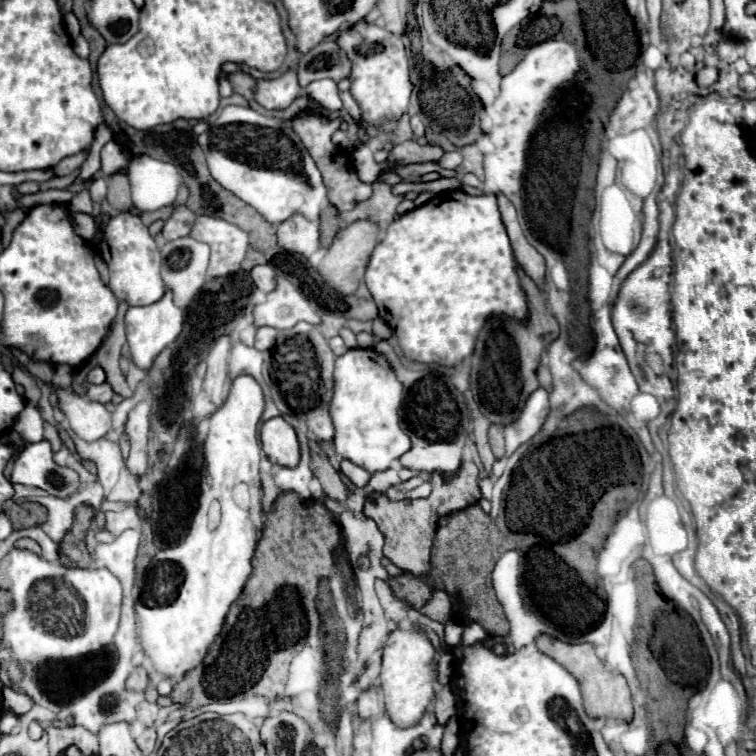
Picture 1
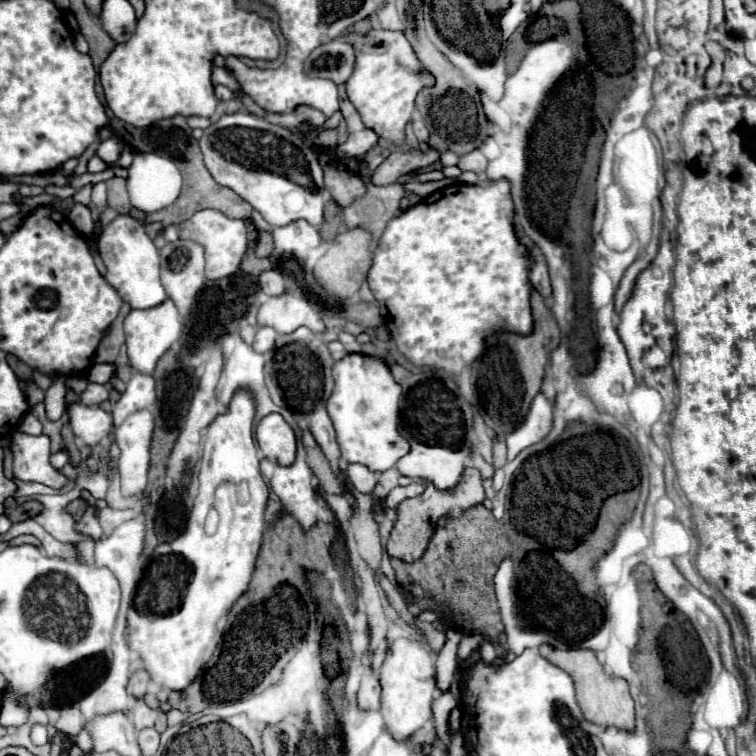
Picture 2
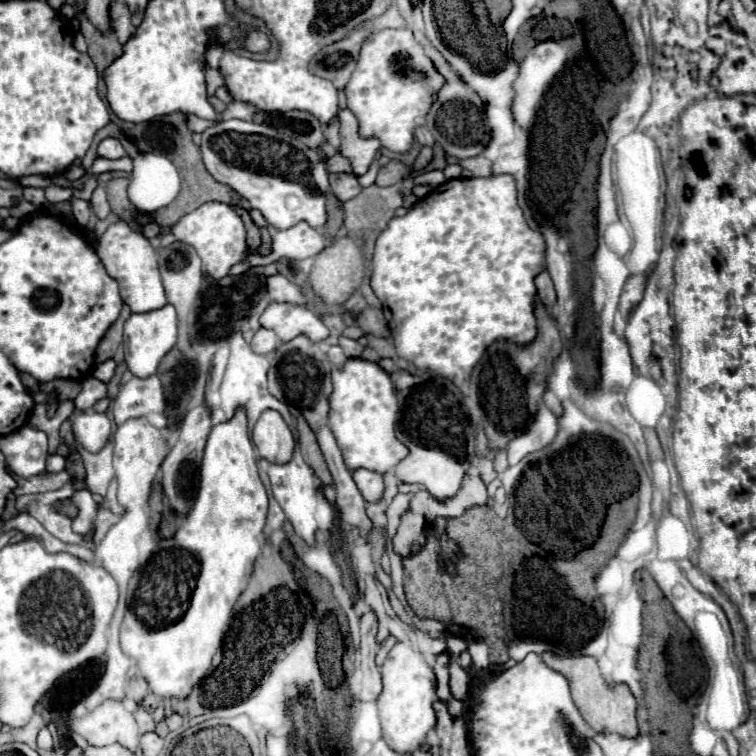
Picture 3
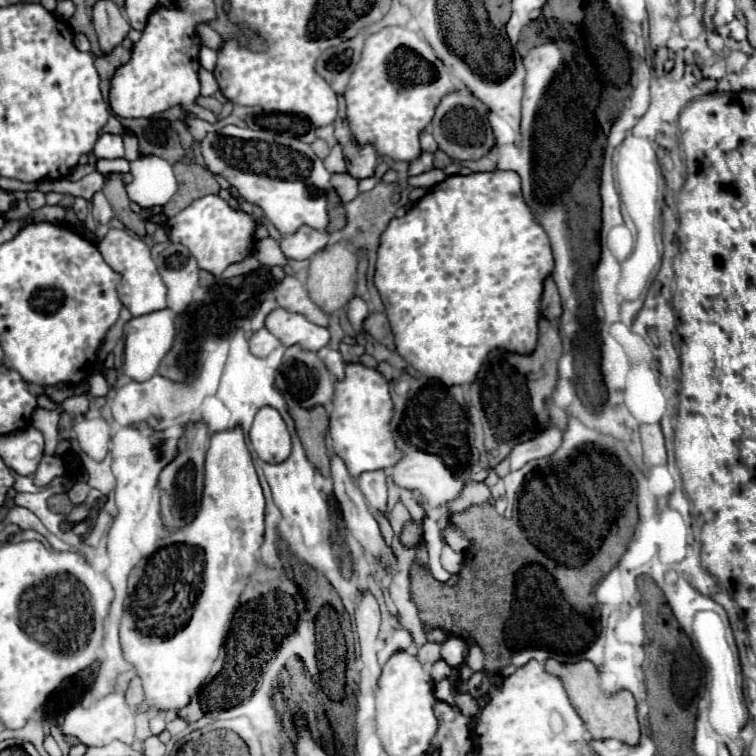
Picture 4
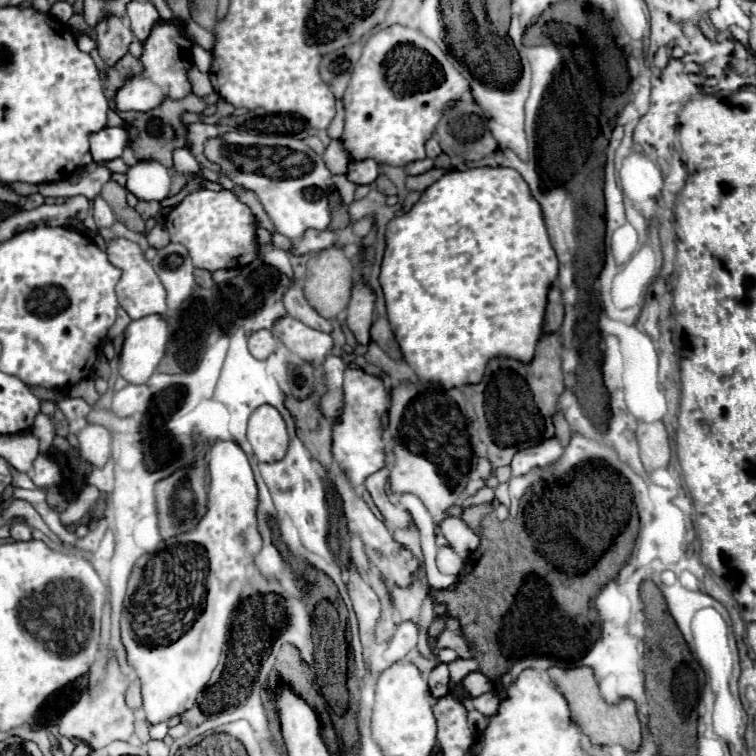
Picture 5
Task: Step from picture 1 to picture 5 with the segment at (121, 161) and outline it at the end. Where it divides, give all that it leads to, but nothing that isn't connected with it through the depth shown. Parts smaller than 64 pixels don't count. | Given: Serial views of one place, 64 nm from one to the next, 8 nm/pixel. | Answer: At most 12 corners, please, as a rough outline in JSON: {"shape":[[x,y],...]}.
{"shape":[[102,128],[90,136],[94,162],[120,158],[126,128]]}

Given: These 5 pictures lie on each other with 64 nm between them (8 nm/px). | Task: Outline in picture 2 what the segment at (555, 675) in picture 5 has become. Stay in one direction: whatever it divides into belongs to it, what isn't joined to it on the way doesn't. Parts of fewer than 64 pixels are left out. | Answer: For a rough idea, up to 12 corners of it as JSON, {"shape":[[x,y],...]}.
{"shape":[[592,650],[540,654],[572,676],[586,720],[634,728],[622,678],[608,676]]}

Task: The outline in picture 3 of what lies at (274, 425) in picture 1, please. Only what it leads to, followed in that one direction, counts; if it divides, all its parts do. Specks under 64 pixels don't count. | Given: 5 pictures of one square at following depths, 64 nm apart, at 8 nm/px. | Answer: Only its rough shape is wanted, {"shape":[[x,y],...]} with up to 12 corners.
{"shape":[[276,410],[260,416],[252,440],[262,458],[290,462],[294,436]]}

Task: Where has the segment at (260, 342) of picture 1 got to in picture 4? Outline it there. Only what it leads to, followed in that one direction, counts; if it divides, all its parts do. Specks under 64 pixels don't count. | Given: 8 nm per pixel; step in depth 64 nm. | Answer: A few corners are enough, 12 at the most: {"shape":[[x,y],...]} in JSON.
{"shape":[[266,328],[254,332],[250,350],[260,358],[268,356],[280,340]]}

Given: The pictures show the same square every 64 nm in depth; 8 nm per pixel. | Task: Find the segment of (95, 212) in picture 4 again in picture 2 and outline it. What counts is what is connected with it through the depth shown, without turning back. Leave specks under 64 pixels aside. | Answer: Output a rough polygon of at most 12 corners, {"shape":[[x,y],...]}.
{"shape":[[106,184],[92,186],[92,202],[98,210],[106,206]]}

